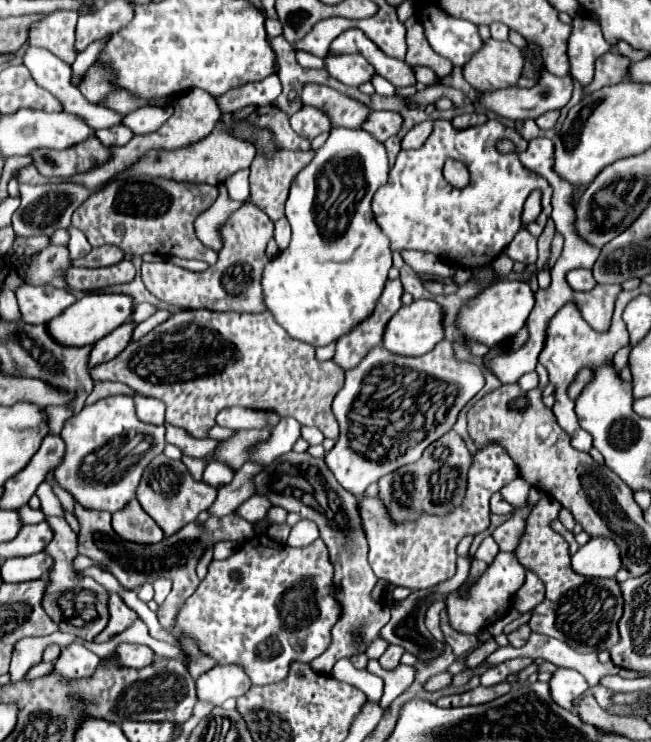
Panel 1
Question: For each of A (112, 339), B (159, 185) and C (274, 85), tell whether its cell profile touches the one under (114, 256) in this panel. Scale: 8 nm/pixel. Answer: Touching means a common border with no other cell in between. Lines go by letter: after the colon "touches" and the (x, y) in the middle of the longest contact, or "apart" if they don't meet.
A: apart
B: touches (112, 244)
C: apart

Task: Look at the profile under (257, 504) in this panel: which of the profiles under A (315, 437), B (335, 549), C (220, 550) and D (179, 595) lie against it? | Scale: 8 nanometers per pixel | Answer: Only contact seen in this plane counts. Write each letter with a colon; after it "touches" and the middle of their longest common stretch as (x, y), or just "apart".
A: apart
B: touches (264, 496)
C: apart
D: touches (244, 518)

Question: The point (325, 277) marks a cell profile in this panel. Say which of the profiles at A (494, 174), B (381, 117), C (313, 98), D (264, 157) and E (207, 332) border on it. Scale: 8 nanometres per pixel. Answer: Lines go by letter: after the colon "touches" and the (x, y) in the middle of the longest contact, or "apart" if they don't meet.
A: touches (374, 213)
B: touches (372, 135)
C: touches (347, 127)
D: touches (291, 182)
E: touches (286, 331)

